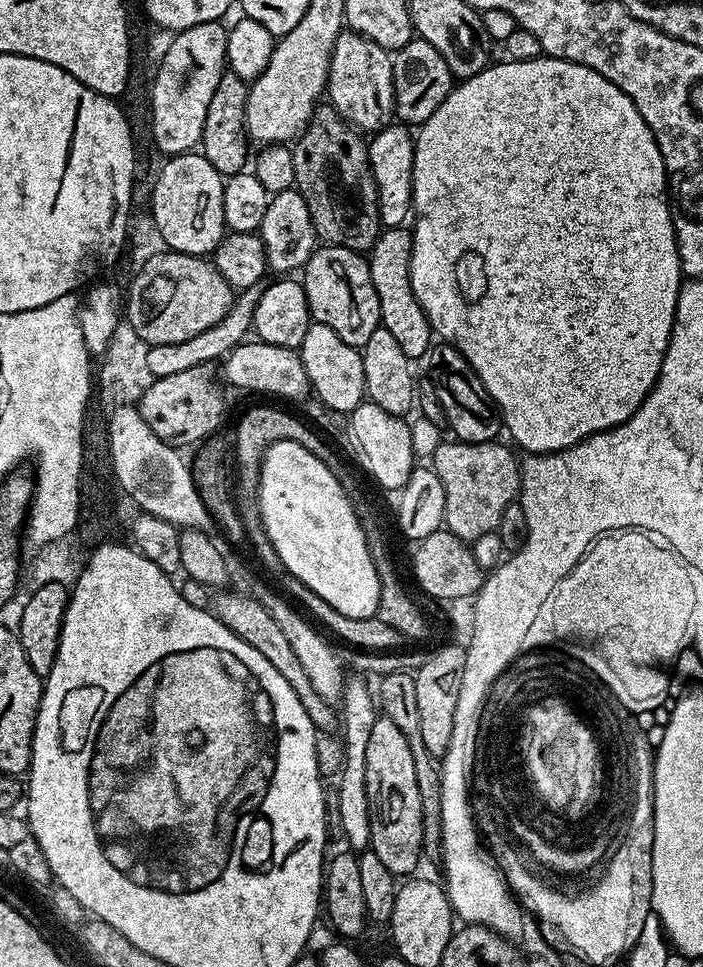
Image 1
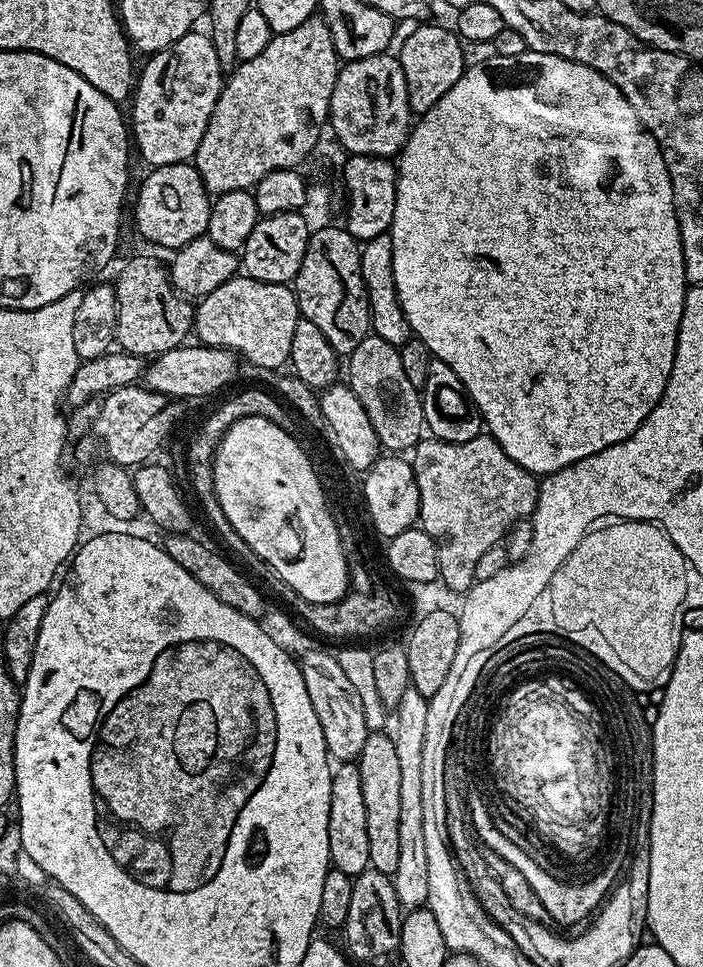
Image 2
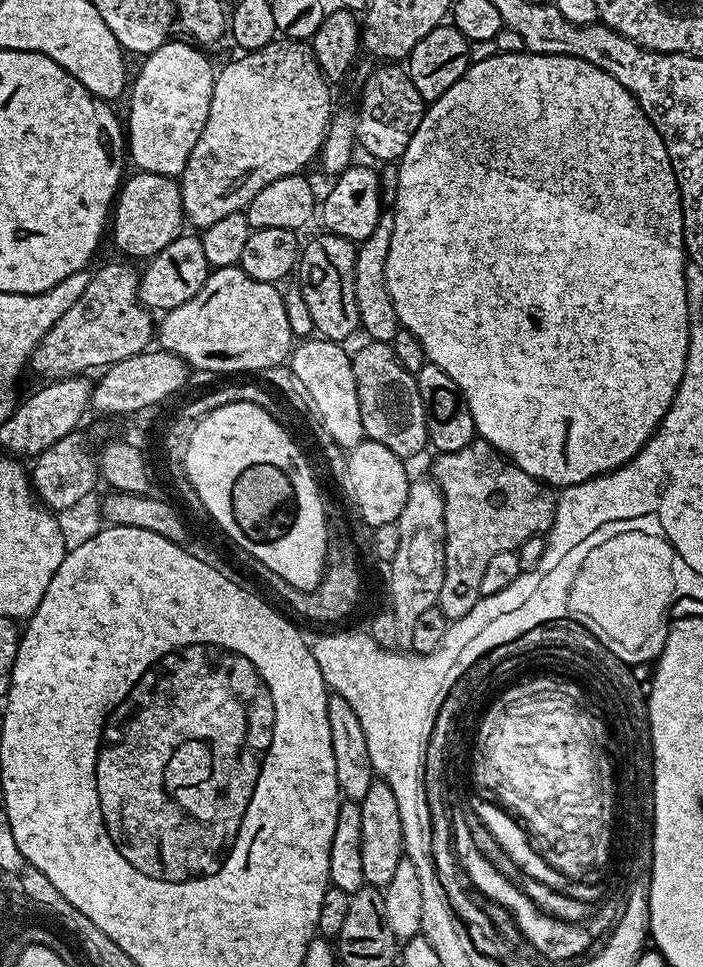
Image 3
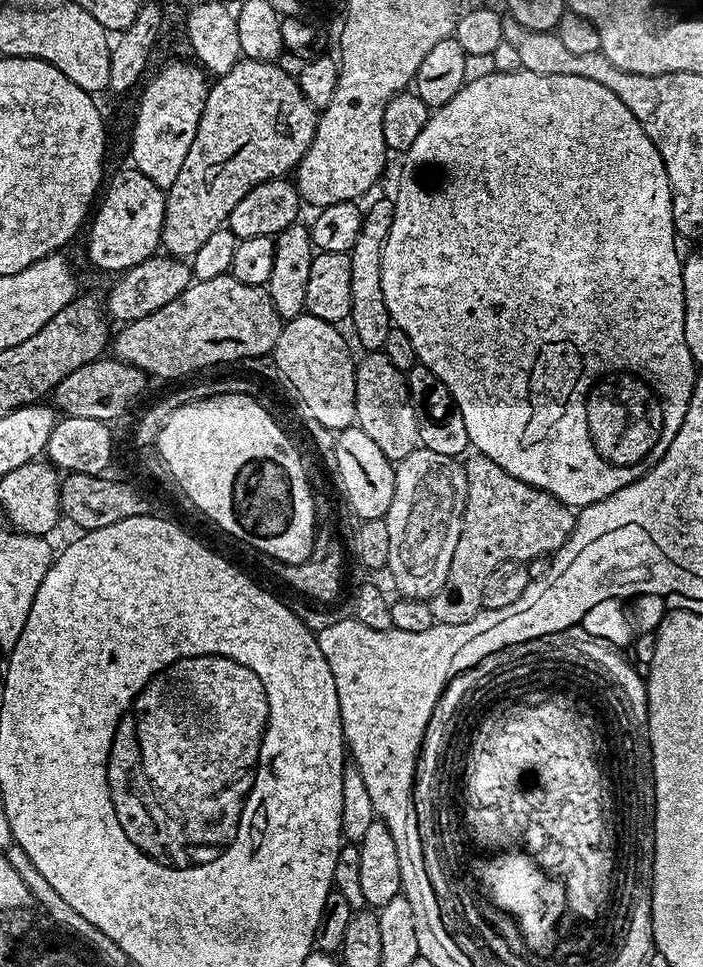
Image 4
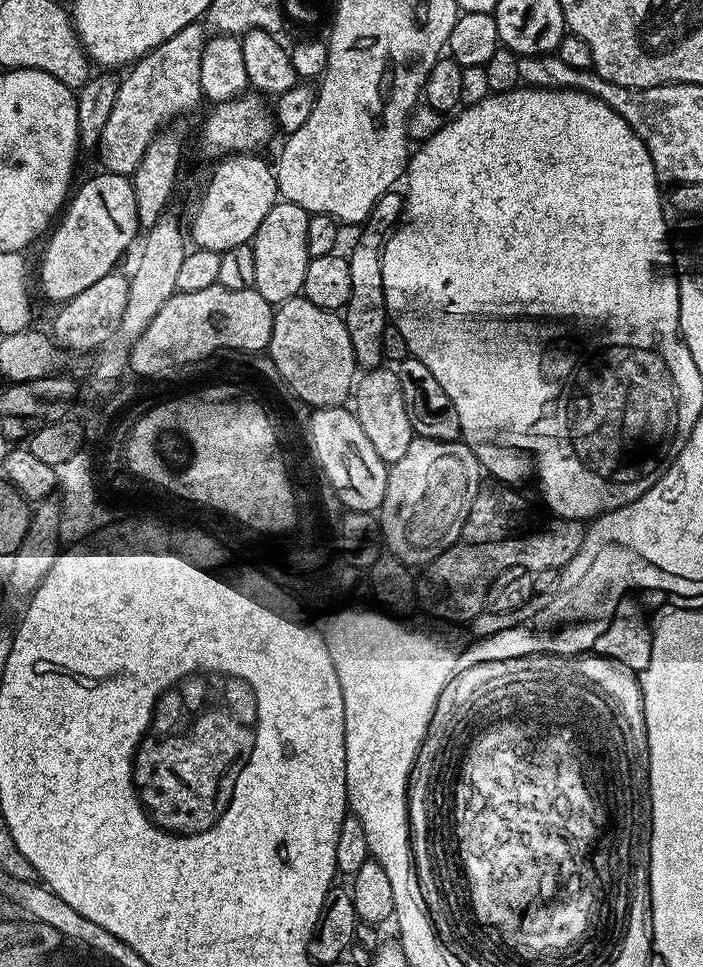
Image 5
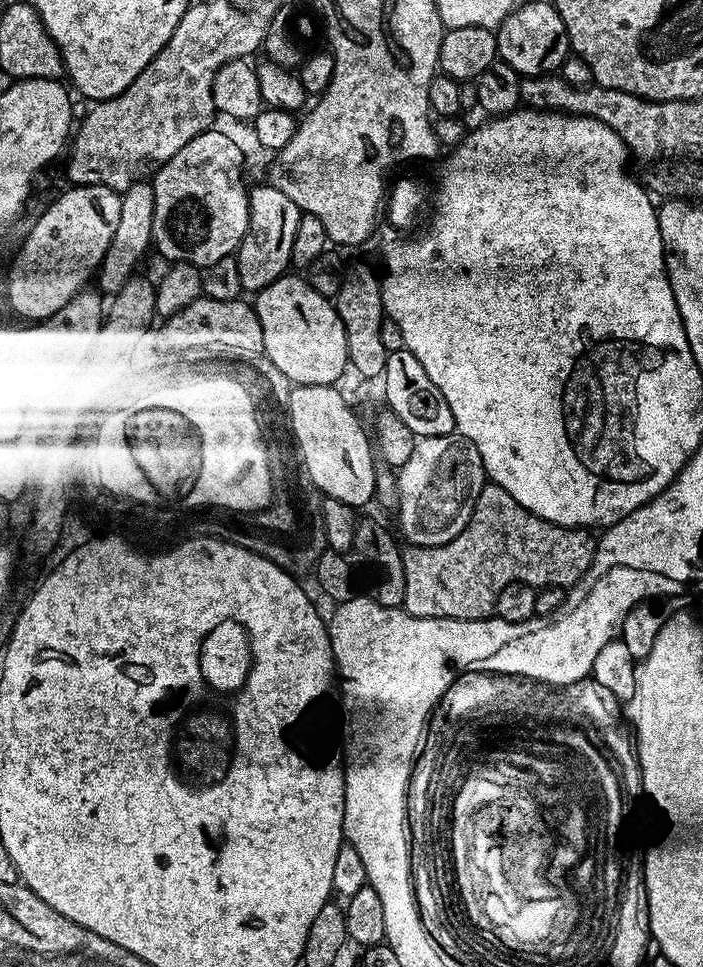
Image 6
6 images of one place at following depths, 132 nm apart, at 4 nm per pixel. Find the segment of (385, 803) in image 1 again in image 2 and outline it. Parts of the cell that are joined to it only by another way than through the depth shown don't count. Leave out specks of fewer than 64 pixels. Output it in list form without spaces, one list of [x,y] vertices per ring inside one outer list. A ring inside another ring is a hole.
[[[369,731],[366,744],[358,759],[362,778],[362,793],[366,804],[366,827],[369,834],[370,866],[393,877],[398,869],[399,818],[401,817],[401,767],[395,739],[387,731]]]

